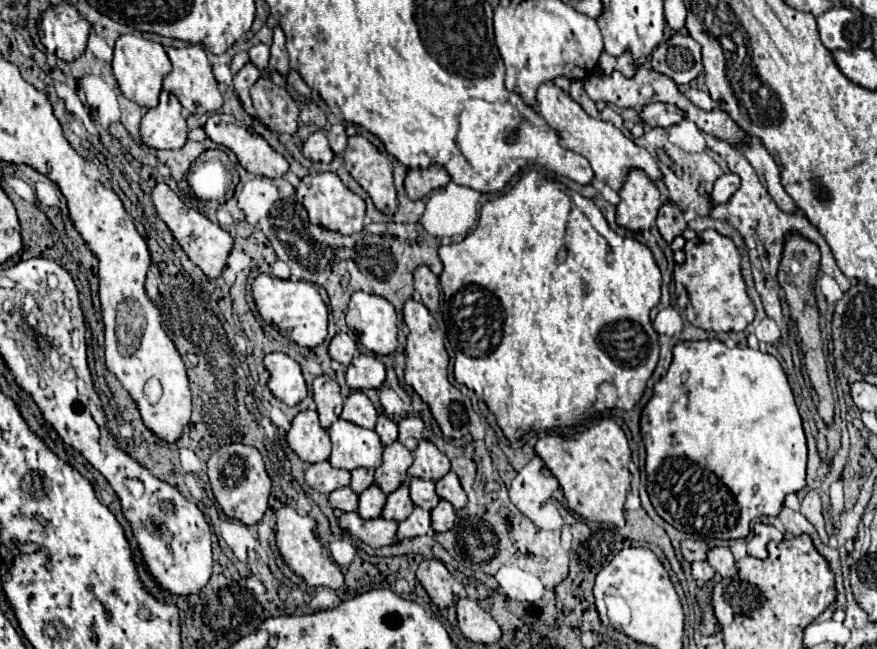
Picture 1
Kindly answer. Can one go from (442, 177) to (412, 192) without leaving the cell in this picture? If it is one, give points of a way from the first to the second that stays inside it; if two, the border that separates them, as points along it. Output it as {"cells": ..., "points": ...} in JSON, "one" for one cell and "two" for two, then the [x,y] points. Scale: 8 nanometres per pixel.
{"cells":"one","points":[[426,180]]}

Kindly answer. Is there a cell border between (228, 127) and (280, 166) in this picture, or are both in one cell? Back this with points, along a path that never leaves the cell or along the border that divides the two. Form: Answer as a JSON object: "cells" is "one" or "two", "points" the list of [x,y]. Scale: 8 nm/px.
{"cells":"one","points":[[251,145]]}

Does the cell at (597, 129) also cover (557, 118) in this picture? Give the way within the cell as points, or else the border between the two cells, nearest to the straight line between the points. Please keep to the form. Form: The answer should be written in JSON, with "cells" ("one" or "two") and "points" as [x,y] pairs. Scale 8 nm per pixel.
{"cells":"one","points":[[577,126]]}

